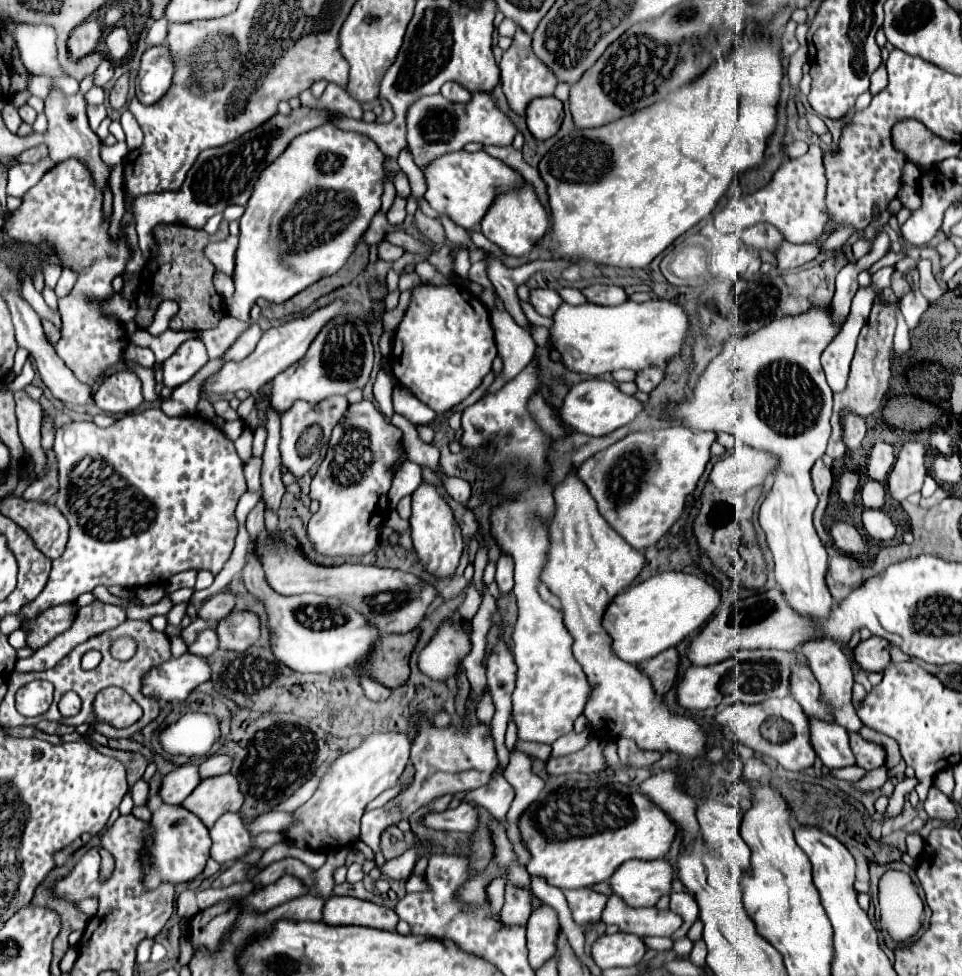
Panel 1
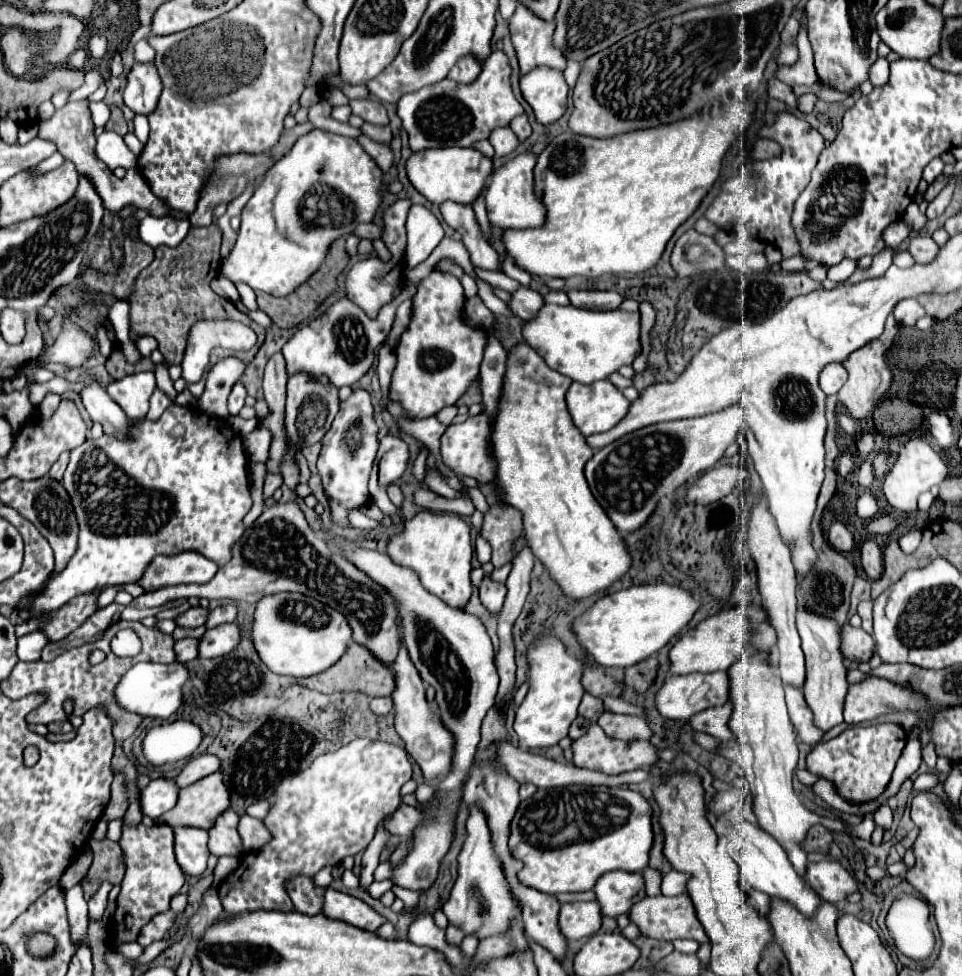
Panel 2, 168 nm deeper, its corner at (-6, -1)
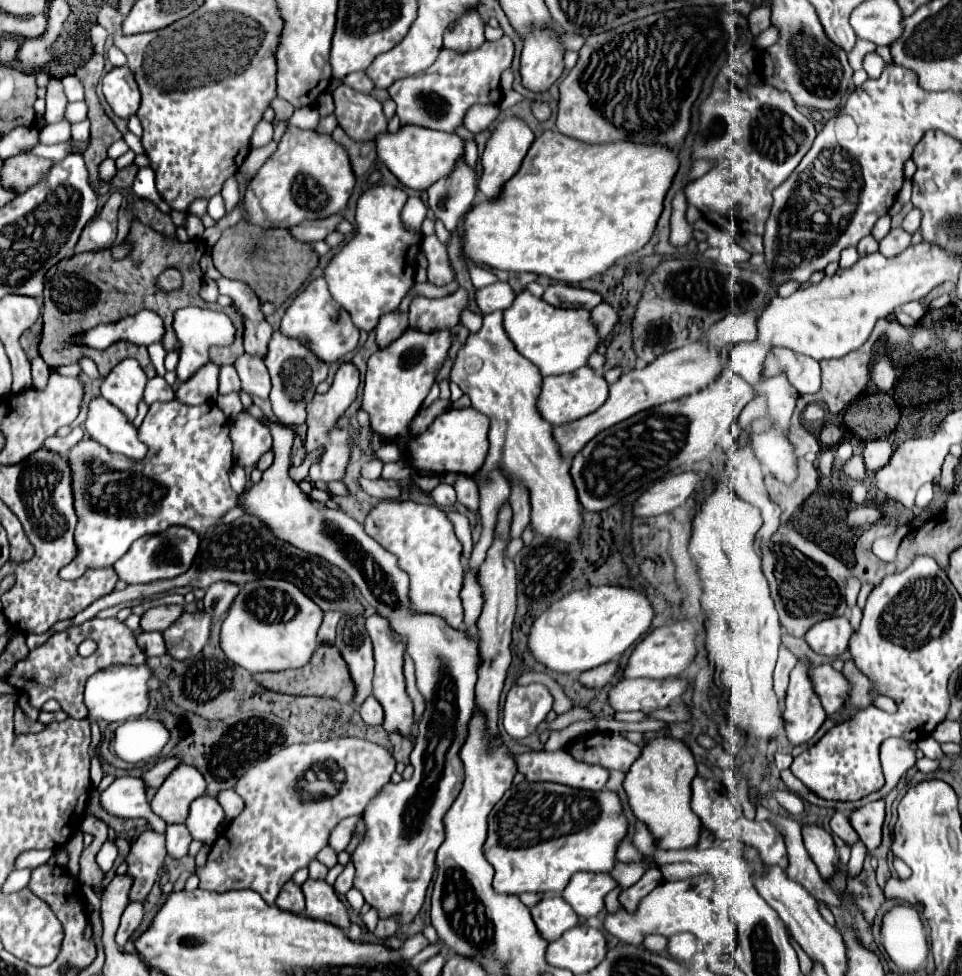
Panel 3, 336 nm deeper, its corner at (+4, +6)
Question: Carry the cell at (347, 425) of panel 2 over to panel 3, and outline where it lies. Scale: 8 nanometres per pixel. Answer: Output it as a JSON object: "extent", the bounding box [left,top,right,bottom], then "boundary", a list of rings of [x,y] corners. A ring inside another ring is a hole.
{"extent":[306,364,360,480],"boundary":[[[342,364],[334,376],[334,384],[326,394],[318,394],[310,404],[308,404],[308,434],[306,434],[306,454],[312,454],[314,450],[322,448],[322,456],[316,464],[310,466],[310,480],[342,480],[346,476],[346,468],[350,462],[350,454],[352,454],[352,442],[350,442],[350,434],[346,430],[340,430],[338,420],[342,418],[342,414],[348,410],[348,406],[356,400],[358,394],[358,386],[360,386],[360,372],[354,364]]]}

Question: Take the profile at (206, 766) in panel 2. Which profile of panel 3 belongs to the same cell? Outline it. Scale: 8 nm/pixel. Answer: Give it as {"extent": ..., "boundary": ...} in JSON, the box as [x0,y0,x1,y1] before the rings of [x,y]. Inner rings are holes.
{"extent":[142,756,182,788],"boundary":[[[170,756],[170,758],[166,758],[166,760],[158,762],[158,764],[156,764],[152,770],[148,770],[142,778],[144,778],[146,786],[150,786],[150,788],[160,788],[160,786],[162,786],[162,782],[168,778],[168,774],[170,774],[176,766],[180,766],[180,764],[182,764],[182,760],[180,760],[180,758]]]}

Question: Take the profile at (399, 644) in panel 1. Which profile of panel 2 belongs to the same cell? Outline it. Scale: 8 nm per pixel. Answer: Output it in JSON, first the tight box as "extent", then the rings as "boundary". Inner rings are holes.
{"extent":[298,643,394,697],"boundary":[[[348,643],[346,653],[324,673],[318,673],[314,677],[306,677],[306,679],[298,679],[298,683],[302,687],[314,689],[318,693],[338,693],[338,691],[360,691],[368,697],[386,697],[394,691],[394,675],[388,667],[384,667],[382,663],[374,661],[374,657],[368,653],[368,649],[362,649],[362,645],[358,643]]]}

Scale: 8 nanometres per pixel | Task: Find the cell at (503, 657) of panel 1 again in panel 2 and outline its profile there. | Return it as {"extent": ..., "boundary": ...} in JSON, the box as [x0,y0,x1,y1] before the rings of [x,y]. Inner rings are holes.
{"extent":[478,577,506,613],"boundary":[[[490,577],[482,579],[482,583],[478,587],[478,593],[480,593],[480,601],[484,603],[484,607],[488,607],[488,611],[500,613],[504,597],[506,597],[506,585],[504,583],[498,583]]]}

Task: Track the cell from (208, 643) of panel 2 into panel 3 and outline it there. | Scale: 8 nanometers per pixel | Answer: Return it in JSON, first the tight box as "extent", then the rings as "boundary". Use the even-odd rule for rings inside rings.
{"extent":[164,612,212,660],"boundary":[[[184,612],[170,628],[164,630],[168,654],[176,660],[186,660],[202,652],[210,638],[212,616],[206,612]]]}

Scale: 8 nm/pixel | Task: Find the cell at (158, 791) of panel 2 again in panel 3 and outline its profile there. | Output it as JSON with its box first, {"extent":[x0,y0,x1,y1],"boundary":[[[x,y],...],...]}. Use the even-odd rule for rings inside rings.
{"extent":[100,776,166,832],"boundary":[[[136,776],[116,778],[102,792],[100,802],[112,816],[144,818],[144,820],[148,820],[152,830],[156,830],[156,832],[166,830],[166,824],[150,810],[150,804],[146,800],[146,786],[144,786],[142,778],[136,778]]]}

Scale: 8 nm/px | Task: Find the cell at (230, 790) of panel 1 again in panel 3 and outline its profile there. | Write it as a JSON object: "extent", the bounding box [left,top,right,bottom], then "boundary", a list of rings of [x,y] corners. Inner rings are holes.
{"extent":[150,764,206,824],"boundary":[[[180,764],[160,786],[150,806],[166,824],[182,824],[188,818],[194,798],[206,794],[204,776],[194,766]]]}

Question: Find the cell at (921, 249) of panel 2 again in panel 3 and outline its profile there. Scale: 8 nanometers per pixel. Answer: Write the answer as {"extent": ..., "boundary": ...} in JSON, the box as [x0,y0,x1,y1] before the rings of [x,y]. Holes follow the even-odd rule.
{"extent":[880,228,912,256],"boundary":[[[892,228],[884,240],[880,240],[880,252],[884,256],[896,256],[904,252],[912,242],[912,234],[904,228]]]}

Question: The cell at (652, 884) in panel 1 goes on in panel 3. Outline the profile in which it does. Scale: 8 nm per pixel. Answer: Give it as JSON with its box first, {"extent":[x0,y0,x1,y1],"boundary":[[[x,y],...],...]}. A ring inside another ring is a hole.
{"extent":[562,872,616,918],"boundary":[[[578,872],[570,878],[562,892],[562,898],[582,918],[592,918],[604,910],[604,898],[616,888],[616,880],[610,874]]]}

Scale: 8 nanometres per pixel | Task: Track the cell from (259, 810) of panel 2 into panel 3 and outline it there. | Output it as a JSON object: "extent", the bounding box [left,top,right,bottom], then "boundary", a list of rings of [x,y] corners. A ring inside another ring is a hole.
{"extent":[218,790,244,818],"boundary":[[[224,790],[224,794],[220,794],[218,802],[222,804],[226,818],[236,818],[244,810],[244,800],[234,790]]]}

